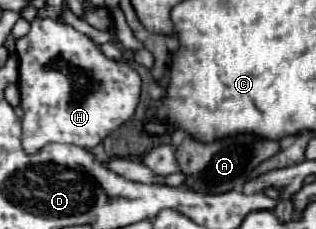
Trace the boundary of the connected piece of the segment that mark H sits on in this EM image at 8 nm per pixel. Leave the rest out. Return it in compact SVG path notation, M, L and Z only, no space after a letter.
M34 19L32 21L32 27L28 31L28 35L16 39L16 55L20 57L20 81L18 81L18 87L20 87L20 95L22 95L22 101L20 101L20 107L24 111L24 119L22 119L22 147L28 155L34 155L38 153L42 147L46 147L48 143L70 143L70 145L78 145L78 147L86 147L86 149L92 149L96 147L98 143L104 141L104 137L108 137L114 129L118 129L122 123L130 121L132 115L136 113L136 107L138 107L138 101L140 101L140 87L142 87L142 81L140 81L140 75L128 65L128 63L116 63L112 59L108 59L102 51L98 51L96 43L86 37L84 33L76 31L74 27L70 27L68 23L60 23L60 21L54 21L54 19Z

